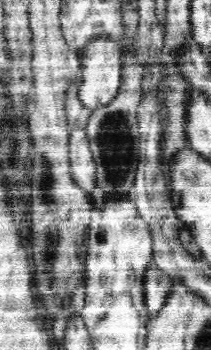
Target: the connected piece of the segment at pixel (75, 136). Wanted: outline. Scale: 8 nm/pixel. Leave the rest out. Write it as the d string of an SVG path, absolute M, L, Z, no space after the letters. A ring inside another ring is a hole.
M74 128L69 131L70 175L74 183L94 199L97 191L96 164L89 146L85 129Z

